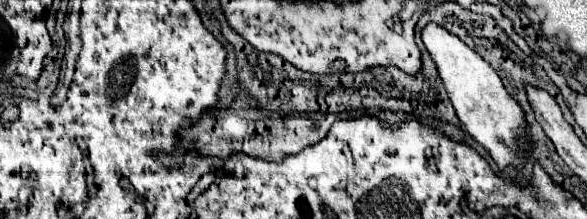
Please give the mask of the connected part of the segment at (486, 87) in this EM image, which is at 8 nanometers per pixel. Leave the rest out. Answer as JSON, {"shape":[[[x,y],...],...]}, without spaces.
{"shape":[[[427,23],[421,31],[421,39],[437,67],[437,73],[465,131],[491,153],[499,169],[505,169],[507,165],[521,165],[529,149],[525,139],[525,115],[519,103],[507,95],[495,69],[481,55],[471,51],[457,35],[449,33],[437,23]]]}

